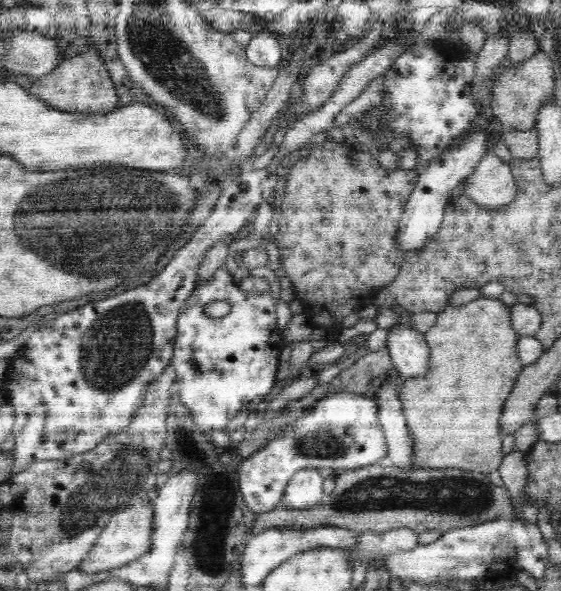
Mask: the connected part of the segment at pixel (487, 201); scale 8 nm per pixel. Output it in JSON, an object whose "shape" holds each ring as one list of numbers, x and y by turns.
{"shape":[[488,151,464,181,463,193,482,209,498,209,514,201,518,187,508,163]]}

